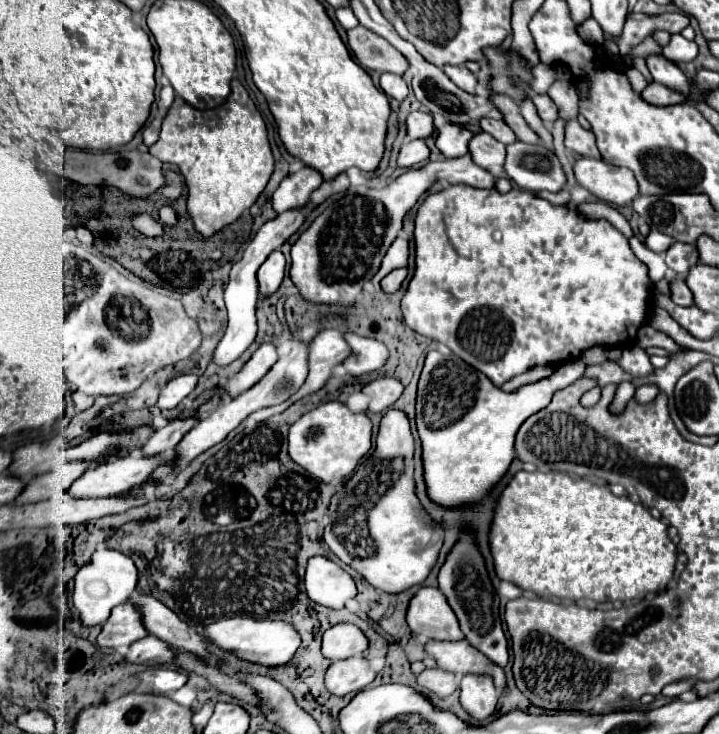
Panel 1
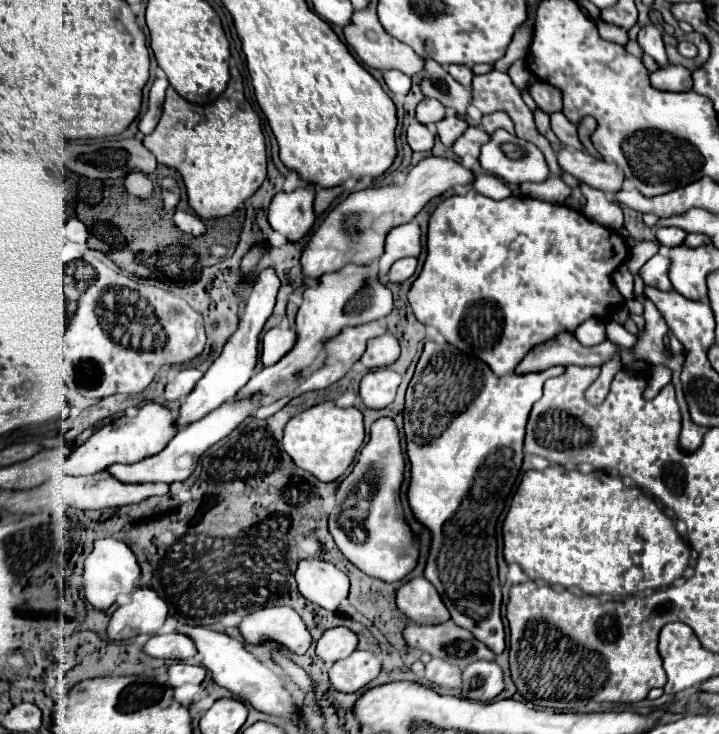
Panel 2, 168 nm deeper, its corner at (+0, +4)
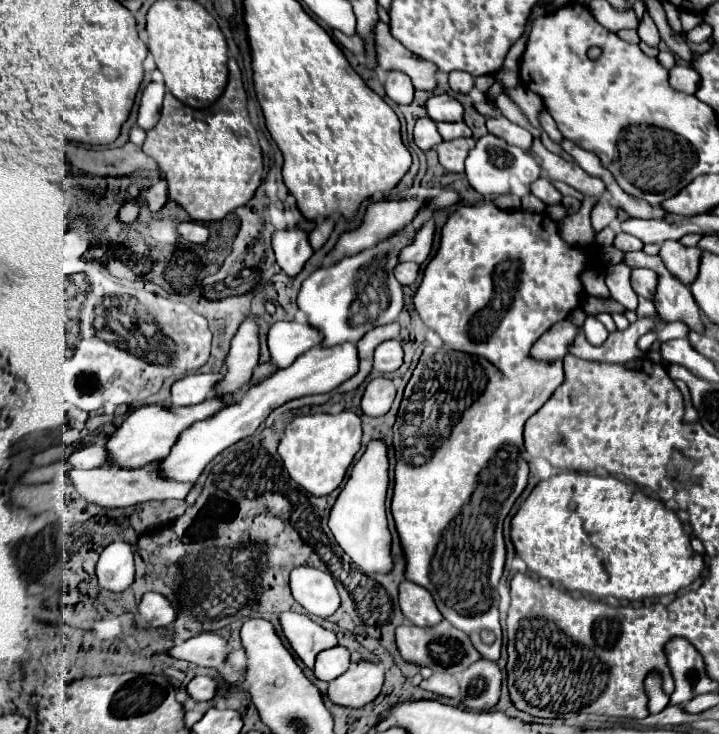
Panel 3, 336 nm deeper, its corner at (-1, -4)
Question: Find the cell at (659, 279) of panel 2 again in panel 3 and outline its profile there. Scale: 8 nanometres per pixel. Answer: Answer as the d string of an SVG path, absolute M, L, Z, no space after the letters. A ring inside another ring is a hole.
M635 268L631 272L631 286L637 292L637 296L653 300L657 292L657 284L659 284L659 276L651 268Z

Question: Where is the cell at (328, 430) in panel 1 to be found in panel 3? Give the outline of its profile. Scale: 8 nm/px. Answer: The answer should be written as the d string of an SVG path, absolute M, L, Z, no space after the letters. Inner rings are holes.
M355 412L341 414L309 414L287 424L279 442L279 456L289 476L313 496L331 494L345 478L349 464L361 448L361 420Z

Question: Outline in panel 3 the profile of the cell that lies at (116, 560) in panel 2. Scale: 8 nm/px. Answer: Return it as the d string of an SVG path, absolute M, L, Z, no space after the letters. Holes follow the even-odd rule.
M111 542L99 556L97 568L99 588L107 592L123 592L135 580L133 548L127 542Z

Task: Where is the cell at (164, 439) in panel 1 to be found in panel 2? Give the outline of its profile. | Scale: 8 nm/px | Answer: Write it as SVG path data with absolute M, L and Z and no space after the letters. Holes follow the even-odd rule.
M264 268L260 272L260 276L256 278L256 284L246 300L244 312L240 316L238 328L236 332L230 336L230 342L224 344L222 354L214 360L214 364L206 370L206 374L198 380L198 384L194 386L194 390L188 394L186 404L180 408L180 416L178 416L178 428L182 428L184 424L190 424L194 420L204 418L206 414L210 414L212 410L216 410L220 404L228 402L230 398L234 398L242 386L246 386L246 382L250 380L254 366L258 362L258 336L268 320L268 316L272 314L274 302L276 302L276 292L280 288L280 280L274 274L272 268Z

